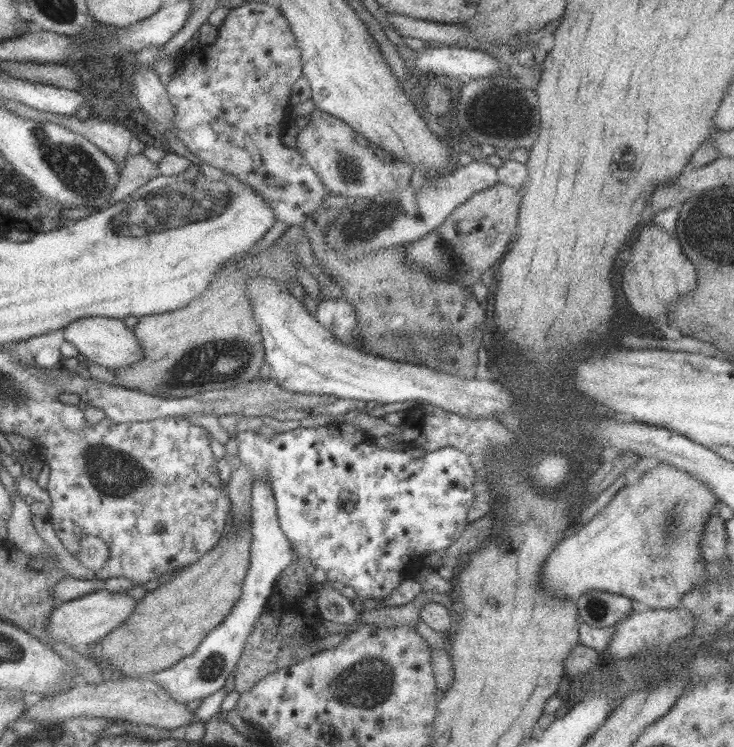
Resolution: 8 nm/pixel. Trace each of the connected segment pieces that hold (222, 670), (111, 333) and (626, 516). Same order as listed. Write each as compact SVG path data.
M257 479L252 483L248 520L251 525L249 528L251 546L249 546L247 572L241 582L241 596L232 612L227 614L215 628L212 628L201 639L199 646L189 656L179 659L173 666L157 671L151 676L152 680L157 682L179 704L186 705L193 700L205 698L223 687L225 678L234 670L235 664L243 652L255 620L259 618L261 612L264 612L264 606L267 604L269 594L273 592L279 572L283 568L287 568L291 562L295 562L295 555L291 551L292 546L280 529L273 491L271 491L267 479Z
M83 317L64 325L63 339L85 356L87 361L97 364L107 371L119 371L142 360L142 349L132 330L125 328L121 320L105 317Z
M657 464L651 470L642 472L641 477L637 479L637 483L619 489L613 498L588 521L586 524L579 526L579 530L571 535L565 536L559 541L555 548L545 556L545 562L541 564L541 589L547 595L557 595L557 597L565 597L566 600L575 602L576 598L590 590L601 590L608 593L615 593L630 598L631 601L643 603L647 609L672 610L681 607L681 596L685 592L689 592L691 588L701 583L705 578L705 569L703 569L703 558L699 555L699 538L703 532L703 524L709 518L709 514L715 513L715 502L717 497L709 491L709 487L705 487L705 483L693 478L689 473L682 472L668 464Z

